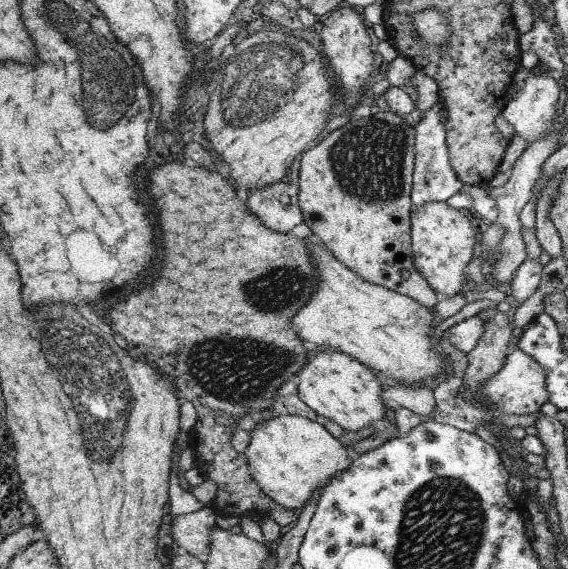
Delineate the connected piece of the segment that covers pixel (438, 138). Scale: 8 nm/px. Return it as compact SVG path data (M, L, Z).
M441 101L425 112L424 117L415 126L415 161L413 166L413 183L411 201L414 208L427 202L446 201L463 187L463 182L452 168L449 150L445 139L445 109Z

